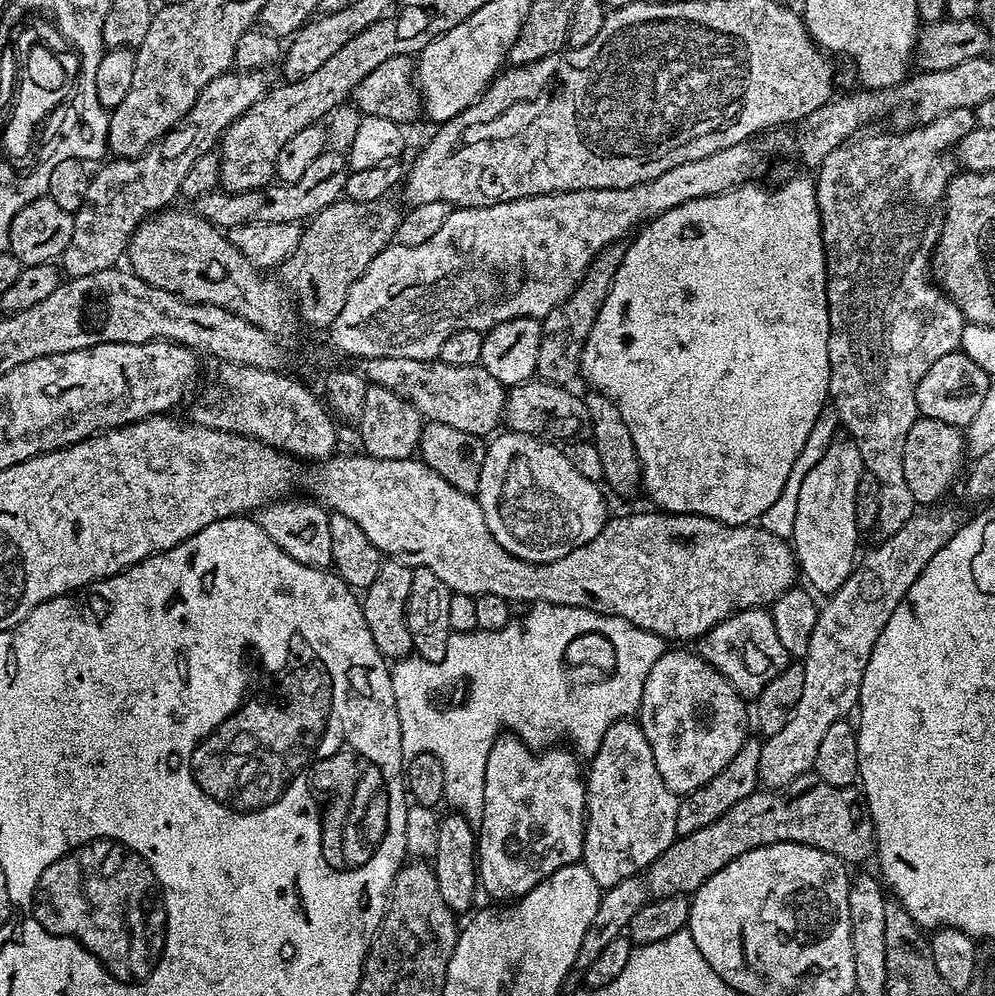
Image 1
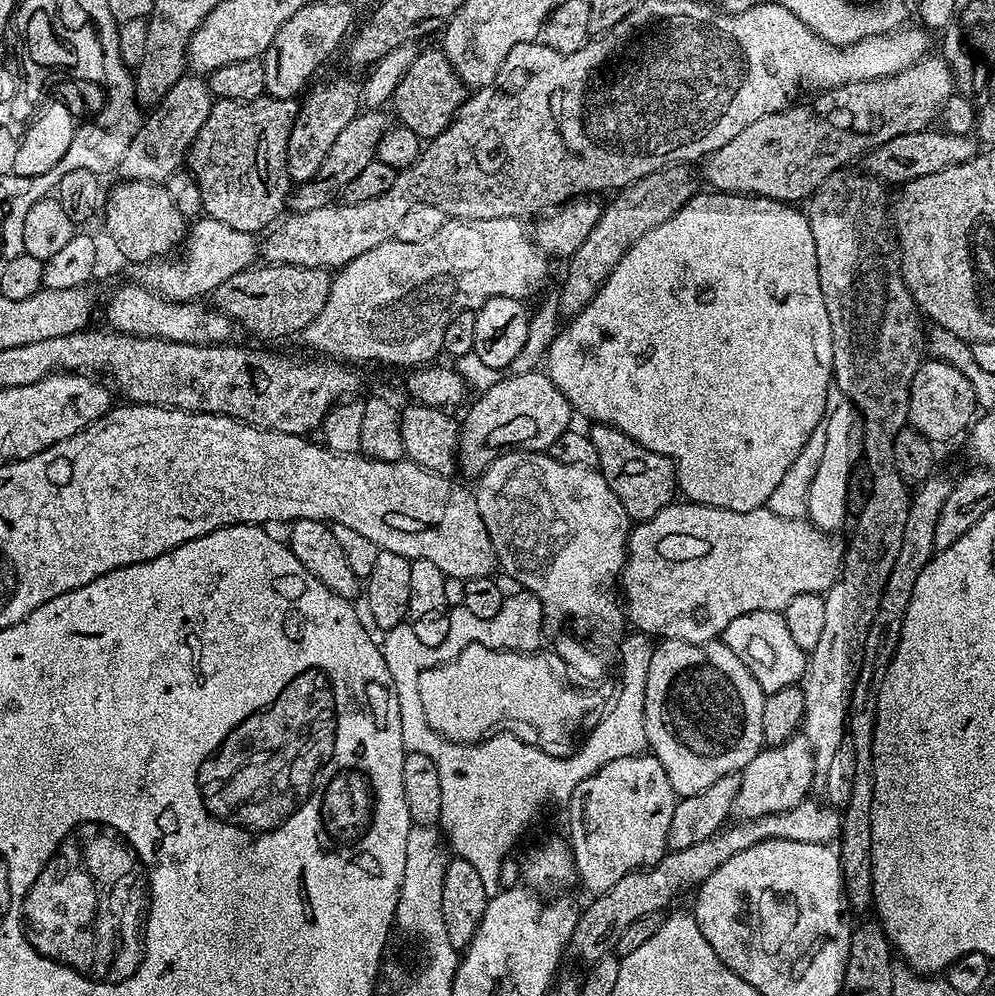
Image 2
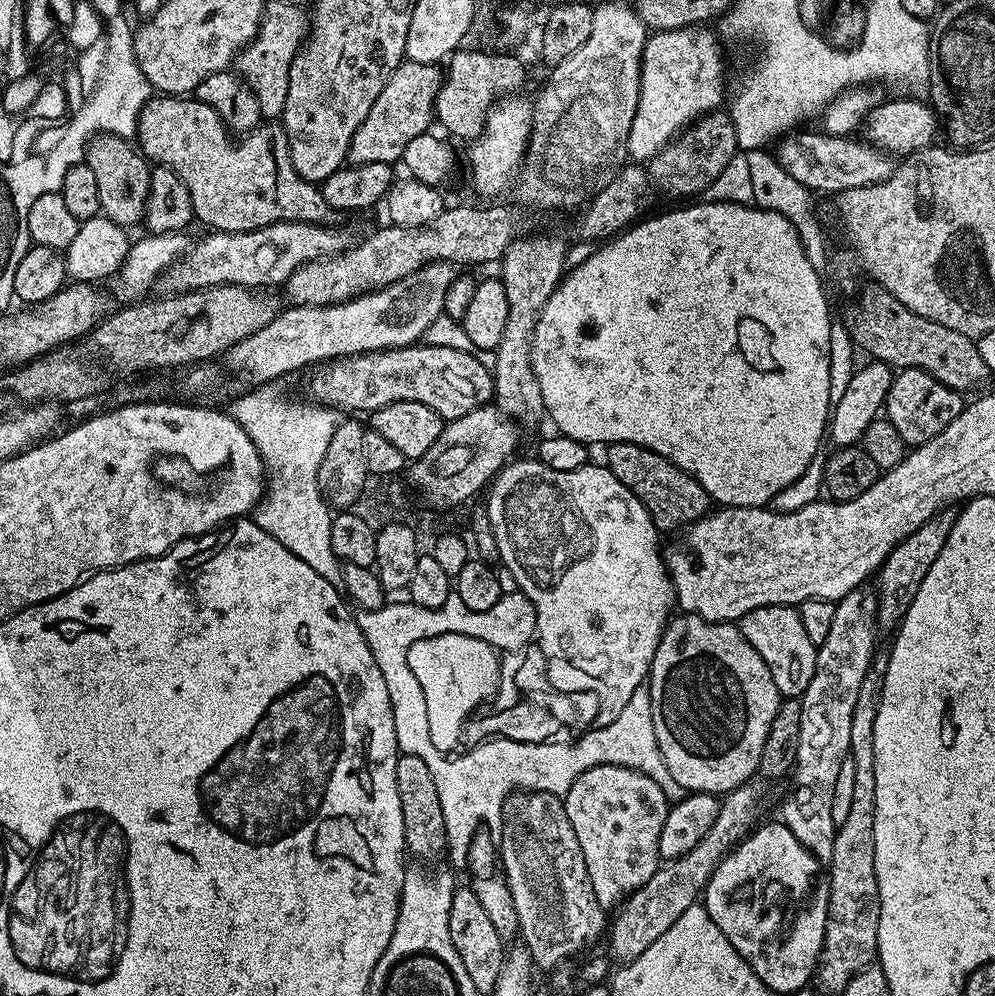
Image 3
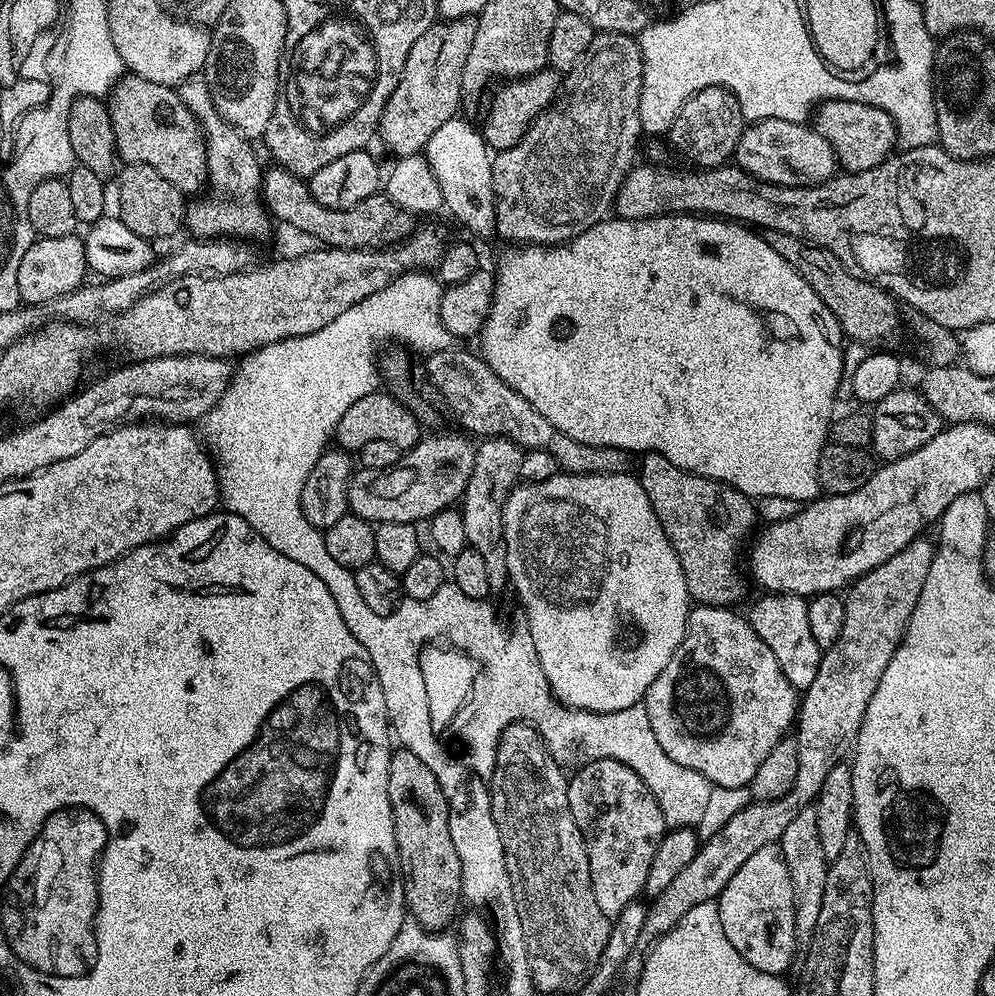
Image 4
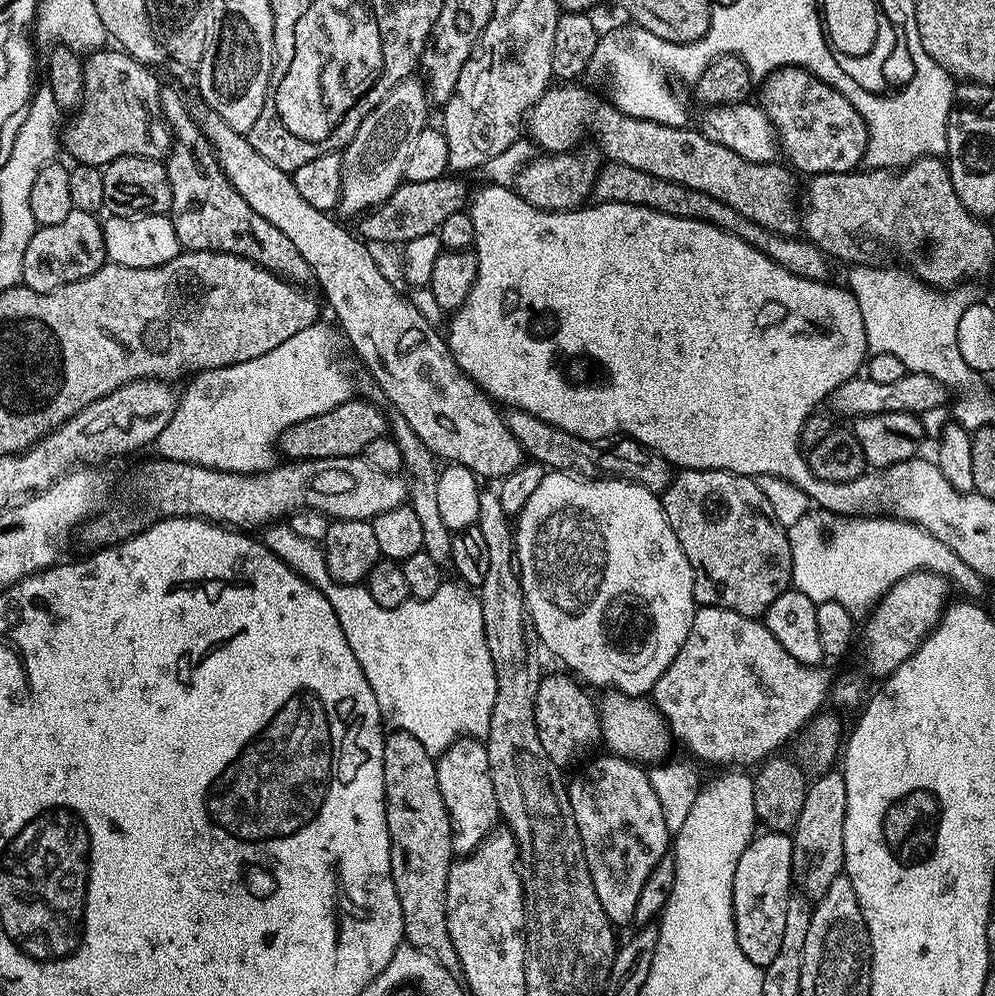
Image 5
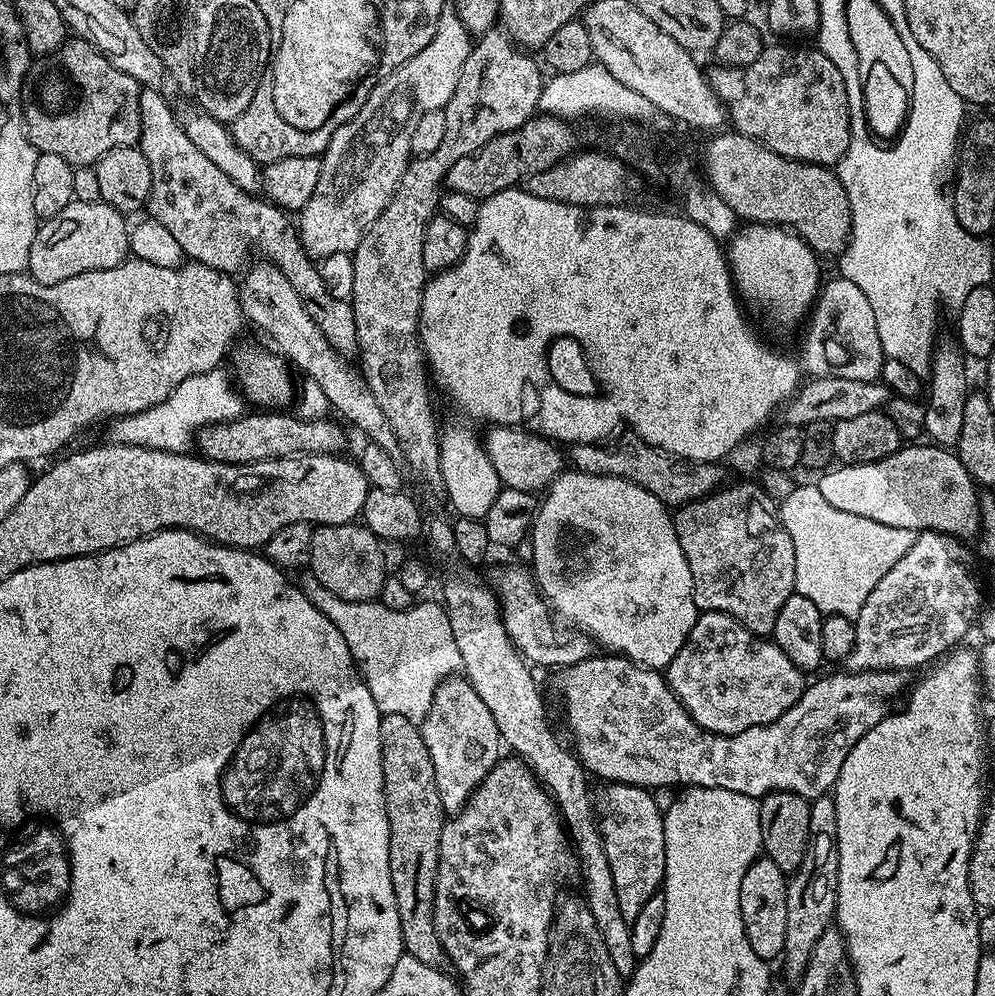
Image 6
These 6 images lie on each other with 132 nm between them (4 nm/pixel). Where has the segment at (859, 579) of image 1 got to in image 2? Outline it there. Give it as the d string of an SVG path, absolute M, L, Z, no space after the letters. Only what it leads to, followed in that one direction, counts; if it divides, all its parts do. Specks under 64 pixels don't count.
M802 734L791 736L778 746L763 747L760 753L742 769L738 798L734 798L732 816L736 820L753 820L766 814L789 812L809 795L808 790L815 779L814 760L810 742Z

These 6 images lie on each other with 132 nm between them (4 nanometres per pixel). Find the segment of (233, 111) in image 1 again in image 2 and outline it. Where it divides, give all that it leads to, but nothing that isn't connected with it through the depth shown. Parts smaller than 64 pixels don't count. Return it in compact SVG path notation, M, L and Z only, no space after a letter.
M184 75L162 97L160 103L149 111L152 112L149 116L147 113L130 146L126 146L126 154L122 154L119 175L126 180L167 182L174 173L181 171L188 149L191 148L194 138L198 138L198 130L202 130L207 122L213 103L212 90L203 75Z

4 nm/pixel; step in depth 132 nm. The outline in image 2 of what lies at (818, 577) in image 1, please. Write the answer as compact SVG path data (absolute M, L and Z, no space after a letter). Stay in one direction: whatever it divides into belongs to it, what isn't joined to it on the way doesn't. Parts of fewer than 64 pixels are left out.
M841 399L824 417L826 422L826 443L822 453L822 462L818 462L818 471L814 482L810 482L807 519L815 528L824 532L835 533L836 528L844 524L848 516L848 482L852 469L861 463L864 454L864 423L860 411L849 400Z

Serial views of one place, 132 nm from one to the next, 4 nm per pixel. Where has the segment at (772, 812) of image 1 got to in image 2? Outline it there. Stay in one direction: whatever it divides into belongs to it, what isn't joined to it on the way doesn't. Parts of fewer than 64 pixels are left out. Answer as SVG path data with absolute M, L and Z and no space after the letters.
M806 798L789 812L766 814L753 820L736 820L721 828L719 832L710 834L710 838L698 842L698 846L690 846L677 852L669 851L652 868L642 868L639 872L626 874L626 878L614 882L610 890L589 899L588 909L584 908L577 918L573 936L566 947L567 955L577 956L578 959L584 960L585 965L593 964L598 958L609 955L615 949L618 938L622 938L626 926L634 922L634 918L642 918L651 912L663 913L669 907L667 904L679 892L692 887L695 889L703 884L706 878L710 878L710 874L714 874L714 870L718 870L718 866L722 866L722 862L726 862L726 858L734 858L734 854L740 854L742 850L748 850L758 842L790 840L832 844L839 841L841 813L827 802L819 804L812 799Z

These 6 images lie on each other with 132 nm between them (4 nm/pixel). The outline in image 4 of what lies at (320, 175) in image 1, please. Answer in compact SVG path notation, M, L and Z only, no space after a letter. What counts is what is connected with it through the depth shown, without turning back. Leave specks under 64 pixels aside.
M466 16L433 23L426 34L414 42L414 50L410 50L410 58L406 58L398 86L394 86L394 94L390 94L390 102L386 102L386 110L382 110L380 119L379 143L384 143L393 152L393 157L423 153L424 146L430 142L430 134L434 134L442 122L459 113L456 111L464 92L462 74L470 46L474 46L475 33L476 20Z

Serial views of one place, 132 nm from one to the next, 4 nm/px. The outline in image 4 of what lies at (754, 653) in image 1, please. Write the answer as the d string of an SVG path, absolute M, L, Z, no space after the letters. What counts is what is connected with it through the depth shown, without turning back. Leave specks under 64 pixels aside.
M770 592L761 595L761 600L756 600L752 604L752 609L746 612L746 619L770 646L770 651L774 658L778 658L778 666L782 666L782 674L786 674L788 681L796 687L797 690L807 690L810 682L818 675L818 666L822 650L818 642L814 642L814 634L810 630L810 617L806 615L808 609L808 600L802 596L786 594L785 592Z

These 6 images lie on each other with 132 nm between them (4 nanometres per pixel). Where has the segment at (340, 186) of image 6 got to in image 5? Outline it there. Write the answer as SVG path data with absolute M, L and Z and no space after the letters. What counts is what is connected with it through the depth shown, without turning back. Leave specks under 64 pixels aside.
M409 78L398 82L394 90L381 96L378 106L374 106L374 110L362 118L358 134L354 134L352 141L342 149L342 190L338 205L341 217L356 218L372 211L386 202L386 198L390 198L400 184L405 183L406 158L410 158L410 146L414 146L414 138L418 138L418 134L429 123L428 108L430 97L425 81Z

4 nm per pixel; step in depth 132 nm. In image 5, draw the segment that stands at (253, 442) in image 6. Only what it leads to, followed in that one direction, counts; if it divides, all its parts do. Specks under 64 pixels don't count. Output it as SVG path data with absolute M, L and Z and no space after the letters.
M353 398L334 406L334 410L326 410L326 414L314 414L314 418L306 418L306 422L294 422L294 426L280 435L278 448L292 462L360 456L369 442L374 442L374 438L383 436L388 431L386 412L368 400Z

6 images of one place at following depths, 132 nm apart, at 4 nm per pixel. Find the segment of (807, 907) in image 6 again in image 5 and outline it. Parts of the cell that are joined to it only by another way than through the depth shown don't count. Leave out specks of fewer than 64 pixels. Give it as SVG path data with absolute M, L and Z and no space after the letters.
M843 771L819 773L809 783L806 802L798 814L792 838L792 875L803 895L815 902L830 890L830 882L844 870L844 827L846 826L846 778Z

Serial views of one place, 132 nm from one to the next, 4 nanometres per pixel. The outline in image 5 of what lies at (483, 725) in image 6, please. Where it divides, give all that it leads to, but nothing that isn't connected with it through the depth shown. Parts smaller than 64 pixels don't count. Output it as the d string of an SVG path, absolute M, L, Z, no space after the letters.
M470 736L457 738L446 751L439 753L436 773L438 790L442 790L452 827L452 851L457 857L471 856L500 820L500 807L494 794L494 782L490 778L490 758L485 741Z

